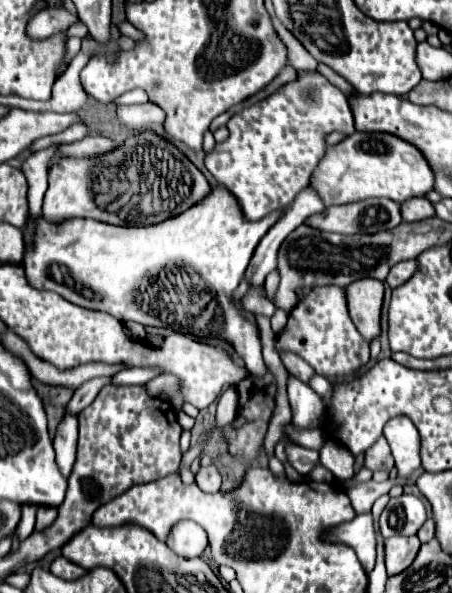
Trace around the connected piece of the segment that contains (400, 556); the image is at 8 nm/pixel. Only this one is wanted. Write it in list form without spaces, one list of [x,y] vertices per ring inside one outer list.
[[[407,536],[407,538],[387,538],[385,540],[385,564],[387,564],[387,574],[397,574],[403,572],[417,556],[419,552],[419,538],[417,536]]]

